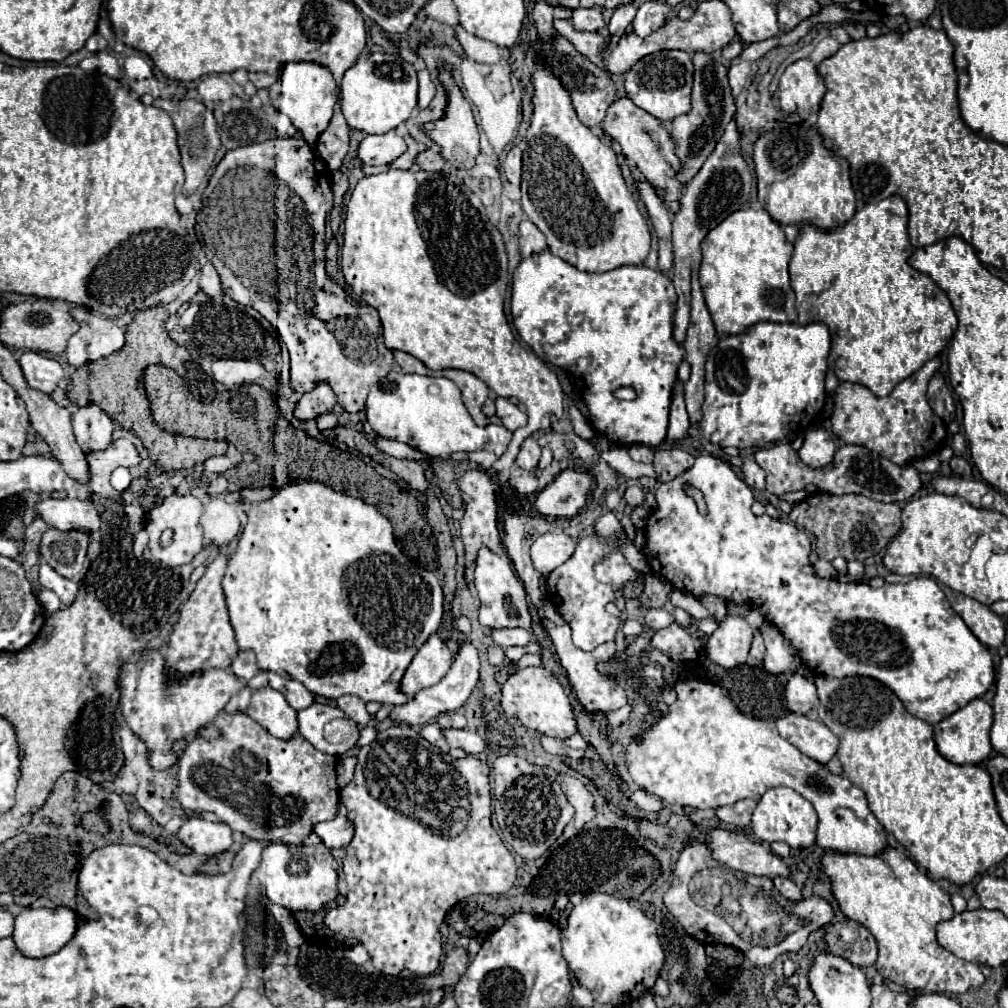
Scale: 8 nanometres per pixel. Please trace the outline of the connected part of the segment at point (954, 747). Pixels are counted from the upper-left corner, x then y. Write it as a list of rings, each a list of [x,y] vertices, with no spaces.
[[[976,698],[968,702],[964,708],[960,708],[958,712],[954,712],[952,716],[938,722],[934,726],[934,740],[936,740],[938,752],[952,764],[958,764],[958,766],[980,764],[988,760],[992,752],[990,728],[992,728],[992,706],[986,704],[982,698]]]

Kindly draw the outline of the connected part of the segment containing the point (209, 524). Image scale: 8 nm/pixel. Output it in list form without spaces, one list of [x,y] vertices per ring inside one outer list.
[[[212,498],[202,514],[204,538],[210,544],[226,546],[240,530],[240,520],[234,508],[222,498]]]

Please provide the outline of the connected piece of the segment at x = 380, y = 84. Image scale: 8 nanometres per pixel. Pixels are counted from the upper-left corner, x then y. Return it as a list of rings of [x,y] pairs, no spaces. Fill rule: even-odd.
[[[376,52],[370,54],[364,62],[356,62],[342,78],[342,114],[350,128],[356,128],[364,134],[386,134],[388,130],[394,130],[402,122],[406,122],[412,112],[418,106],[418,78],[412,64],[404,62],[398,54],[386,54]]]

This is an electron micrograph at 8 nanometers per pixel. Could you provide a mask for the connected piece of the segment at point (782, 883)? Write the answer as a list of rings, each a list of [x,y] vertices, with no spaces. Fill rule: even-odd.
[[[774,878],[772,882],[774,882],[774,886],[778,888],[778,892],[780,892],[784,898],[788,898],[788,900],[792,900],[792,902],[802,900],[800,888],[798,888],[790,878]]]

